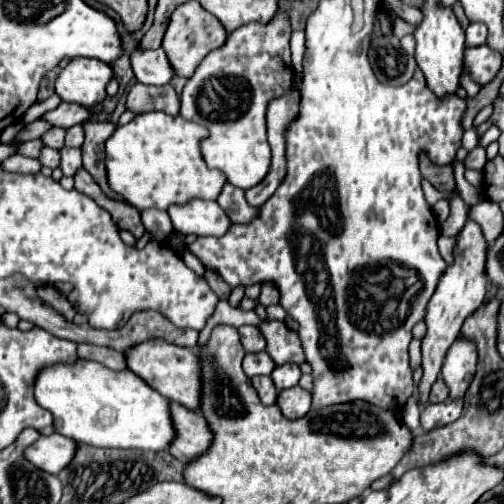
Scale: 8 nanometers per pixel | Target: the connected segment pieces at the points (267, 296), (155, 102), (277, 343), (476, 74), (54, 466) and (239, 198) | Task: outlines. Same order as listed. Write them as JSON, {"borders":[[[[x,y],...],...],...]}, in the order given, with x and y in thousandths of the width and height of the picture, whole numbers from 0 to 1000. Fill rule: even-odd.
{"borders":[[[[528,558],[528,562],[520,562],[520,581],[516,581],[512,597],[516,597],[524,609],[548,605],[548,601],[556,597],[556,581],[552,581],[552,573],[548,573],[536,558]]],[[[266,165],[266,173],[254,185],[250,216],[266,228],[302,224],[302,220],[325,220],[333,228],[353,228],[357,196],[341,169],[282,169]]],[[[536,635],[512,649],[528,675],[528,696],[548,724],[607,720],[607,704],[599,700],[599,681],[591,677],[591,661],[575,657],[563,645],[563,637]]],[[[968,89],[937,93],[925,97],[921,105],[921,141],[929,141],[933,153],[952,169],[968,165],[988,145],[992,129],[996,129],[996,113],[980,105]]],[[[103,859],[95,867],[79,867],[67,883],[60,883],[52,891],[52,907],[75,931],[115,942],[115,935],[139,923],[151,895],[155,895],[155,875]]],[[[448,363],[429,395],[448,419],[460,442],[496,442],[512,427],[512,411],[496,409],[486,395],[486,379]]]]}

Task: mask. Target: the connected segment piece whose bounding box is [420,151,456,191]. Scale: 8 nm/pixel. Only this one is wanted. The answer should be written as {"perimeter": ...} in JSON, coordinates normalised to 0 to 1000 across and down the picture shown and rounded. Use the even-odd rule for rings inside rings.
{"perimeter":[[[837,300],[833,304],[833,339],[837,339],[837,351],[849,355],[869,379],[897,379],[905,371],[901,363],[901,347],[897,347],[897,331],[893,327],[861,327],[845,304]]]}

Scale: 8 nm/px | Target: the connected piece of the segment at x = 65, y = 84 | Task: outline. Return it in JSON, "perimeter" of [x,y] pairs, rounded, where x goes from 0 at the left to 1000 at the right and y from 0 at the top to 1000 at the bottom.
{"perimeter":[[[151,113],[119,141],[111,185],[123,200],[183,212],[210,196],[210,169],[222,157],[226,141],[214,125],[179,113]]]}

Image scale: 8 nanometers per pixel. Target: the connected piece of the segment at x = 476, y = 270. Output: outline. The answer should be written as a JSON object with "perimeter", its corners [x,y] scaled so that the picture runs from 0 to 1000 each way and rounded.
{"perimeter":[[[933,431],[925,435],[917,458],[905,466],[905,486],[901,486],[901,522],[893,522],[873,558],[869,569],[845,609],[845,665],[837,673],[837,756],[833,756],[833,796],[845,800],[849,796],[849,780],[857,760],[865,756],[865,748],[873,744],[873,728],[881,720],[885,696],[893,692],[893,685],[905,677],[913,649],[921,641],[921,633],[948,613],[960,601],[964,577],[968,577],[968,558],[964,558],[964,542],[960,542],[960,522],[964,522],[964,474],[956,466],[956,454],[944,438],[937,438]]]}

